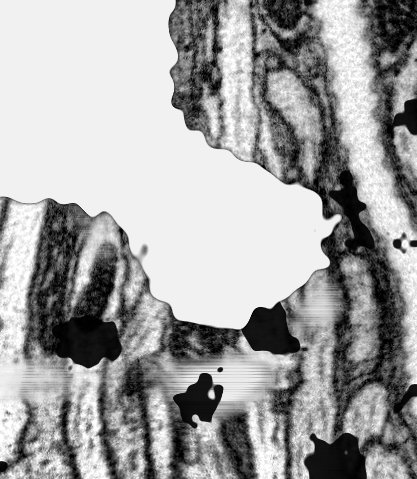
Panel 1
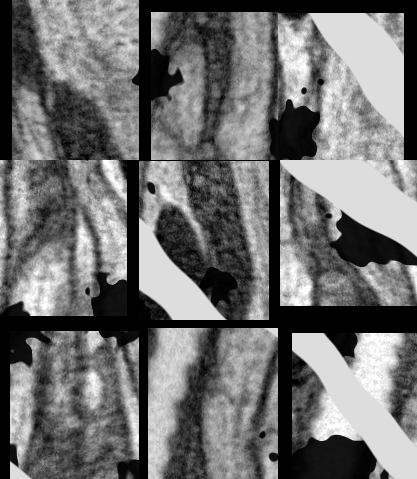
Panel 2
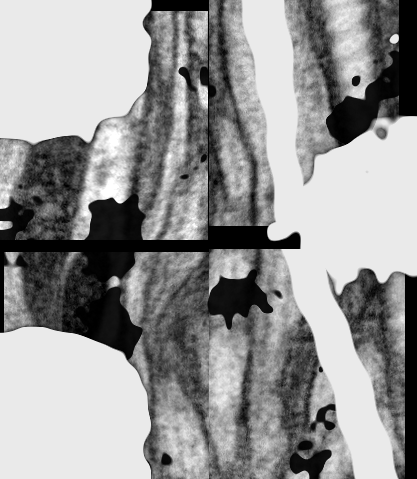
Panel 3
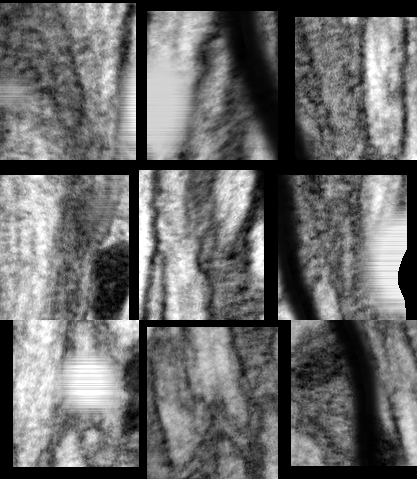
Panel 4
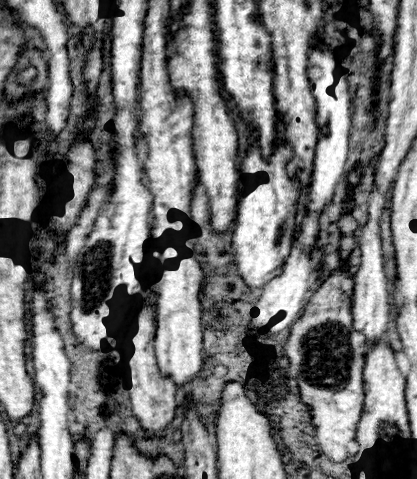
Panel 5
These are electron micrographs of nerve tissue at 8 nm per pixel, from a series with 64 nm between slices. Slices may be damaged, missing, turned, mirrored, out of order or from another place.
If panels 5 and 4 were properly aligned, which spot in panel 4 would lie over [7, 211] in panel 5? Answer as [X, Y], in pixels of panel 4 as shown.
[28, 207]

